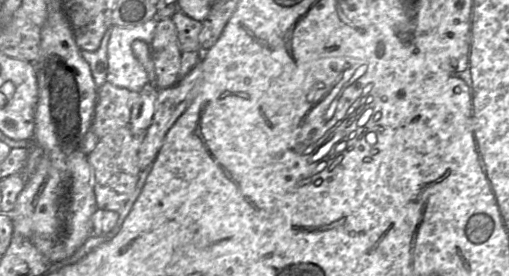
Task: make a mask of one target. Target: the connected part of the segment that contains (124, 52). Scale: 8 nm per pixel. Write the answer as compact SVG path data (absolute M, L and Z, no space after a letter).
M157 19L134 27L112 26L107 45L107 82L139 93L150 82L147 72L134 56L132 43L142 40L151 44Z

